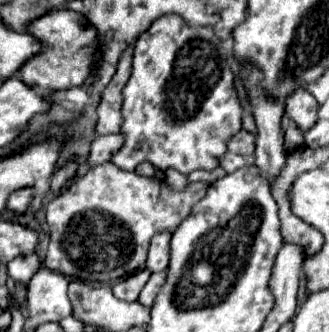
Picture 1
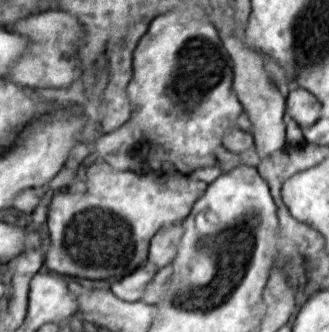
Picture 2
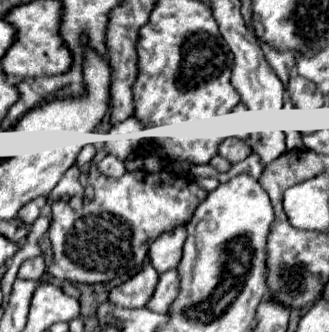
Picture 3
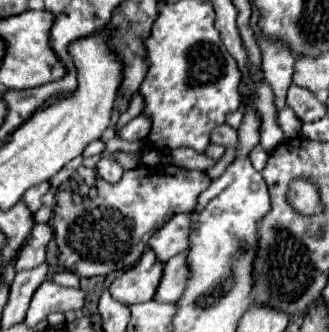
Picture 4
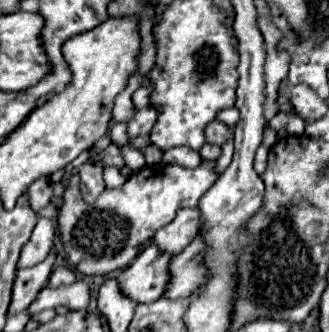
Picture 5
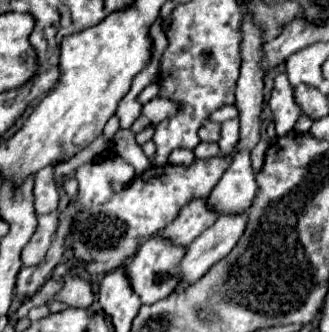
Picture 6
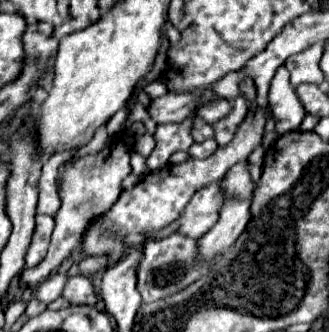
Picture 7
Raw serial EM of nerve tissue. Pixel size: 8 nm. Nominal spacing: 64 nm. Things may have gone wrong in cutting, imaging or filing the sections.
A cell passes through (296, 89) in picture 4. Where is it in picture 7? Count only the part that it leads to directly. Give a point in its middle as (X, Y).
(320, 104)

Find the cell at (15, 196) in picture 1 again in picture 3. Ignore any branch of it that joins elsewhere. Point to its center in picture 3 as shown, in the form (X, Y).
(30, 212)

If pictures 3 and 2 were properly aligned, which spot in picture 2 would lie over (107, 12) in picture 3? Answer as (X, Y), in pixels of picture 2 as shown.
(107, 25)

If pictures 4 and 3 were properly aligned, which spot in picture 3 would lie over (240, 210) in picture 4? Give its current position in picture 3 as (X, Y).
(240, 220)

